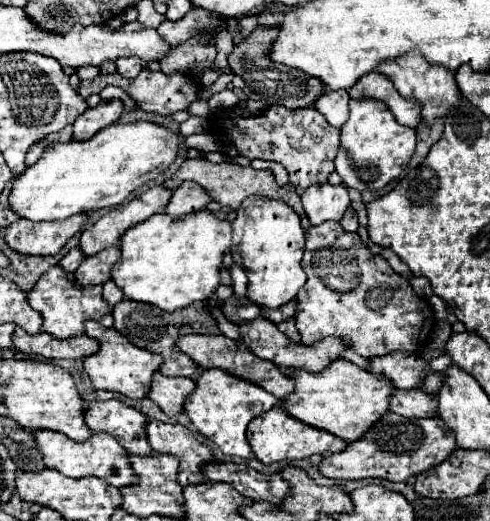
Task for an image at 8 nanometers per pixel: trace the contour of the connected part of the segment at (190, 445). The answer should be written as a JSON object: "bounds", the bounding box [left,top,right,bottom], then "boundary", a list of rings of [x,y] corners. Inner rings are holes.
{"bounds":[145,420,213,486],"boundary":[[[149,420],[145,424],[147,440],[155,452],[173,454],[181,460],[177,482],[181,486],[205,482],[201,474],[201,464],[213,460],[211,450],[195,440],[193,432],[181,424],[165,424],[159,420]]]}

